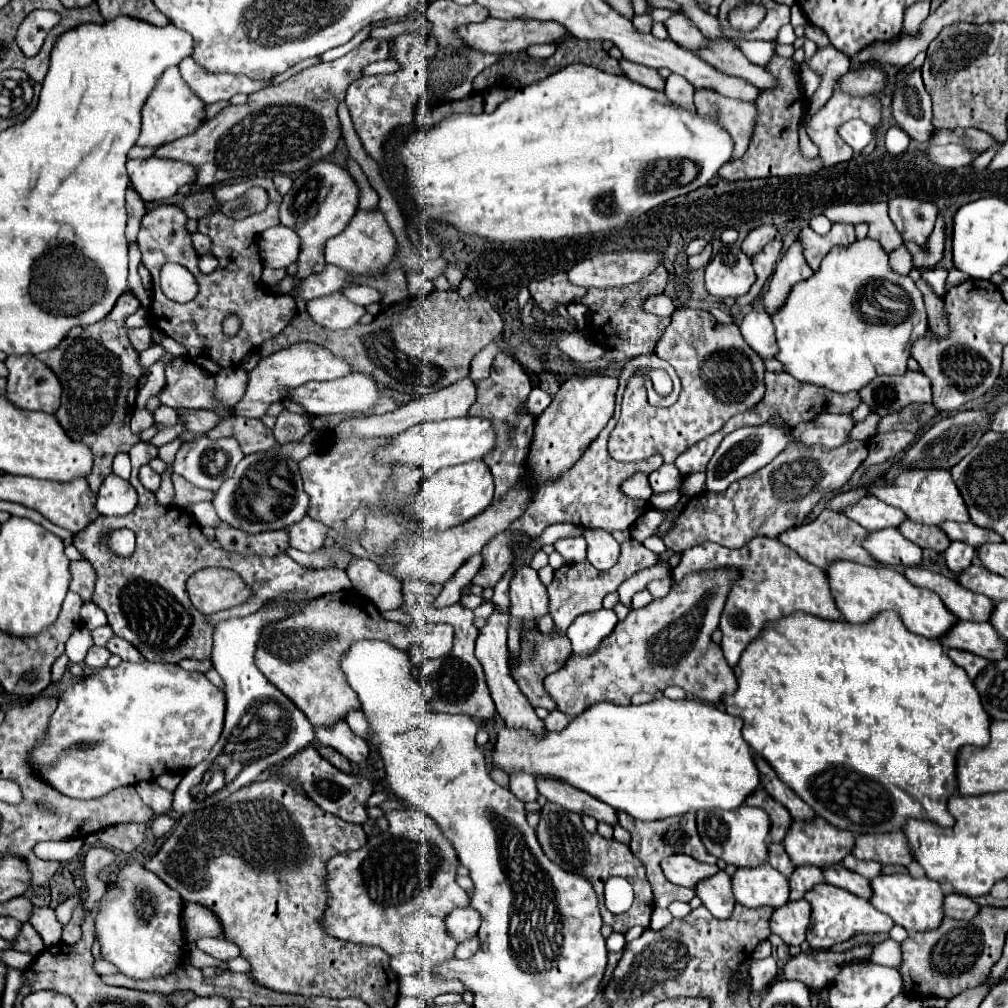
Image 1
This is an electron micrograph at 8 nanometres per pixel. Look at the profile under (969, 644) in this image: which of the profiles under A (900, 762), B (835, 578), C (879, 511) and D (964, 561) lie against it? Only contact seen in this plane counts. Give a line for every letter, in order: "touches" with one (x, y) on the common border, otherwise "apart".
A: touches (941, 644)
B: touches (948, 631)
C: apart
D: apart

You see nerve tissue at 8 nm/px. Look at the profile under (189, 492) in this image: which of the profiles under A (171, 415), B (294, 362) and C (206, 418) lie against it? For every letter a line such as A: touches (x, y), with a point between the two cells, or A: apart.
A: apart
B: apart
C: apart

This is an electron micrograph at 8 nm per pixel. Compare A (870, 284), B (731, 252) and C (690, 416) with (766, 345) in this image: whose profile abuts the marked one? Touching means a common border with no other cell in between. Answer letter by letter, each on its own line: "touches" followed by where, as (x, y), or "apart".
A: touches (774, 335)
B: apart
C: touches (749, 345)

